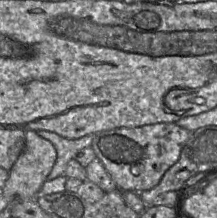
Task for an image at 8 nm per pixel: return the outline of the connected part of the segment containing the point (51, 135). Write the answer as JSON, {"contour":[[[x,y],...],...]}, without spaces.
{"contour":[[[45,130],[36,131],[39,136],[50,141],[56,149],[57,157],[55,164],[47,176],[47,180],[53,180],[64,175],[66,165],[82,149],[90,147],[95,134],[89,134],[79,139],[66,139],[54,132]]]}

